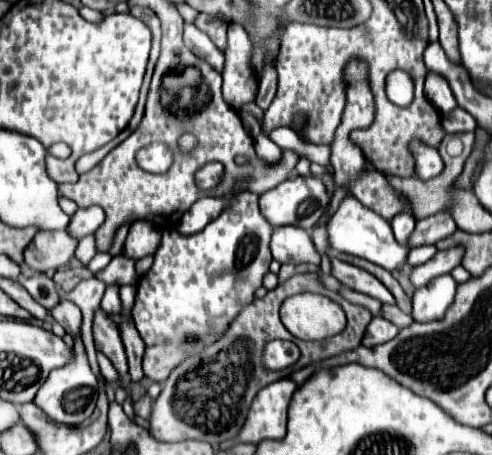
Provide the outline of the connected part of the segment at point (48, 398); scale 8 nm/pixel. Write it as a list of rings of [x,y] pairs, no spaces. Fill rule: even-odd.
[[[80,336],[74,337],[73,349],[74,357],[71,365],[63,365],[59,369],[53,369],[49,381],[45,381],[45,385],[39,389],[39,393],[35,397],[35,403],[39,407],[43,407],[43,411],[53,421],[59,421],[59,423],[65,423],[65,425],[79,425],[81,421],[91,417],[95,403],[97,403],[97,397],[99,397],[99,381],[89,367],[87,353],[85,353],[85,347],[83,347]]]

